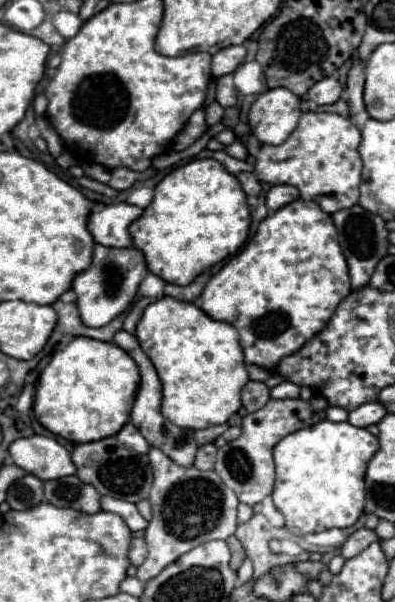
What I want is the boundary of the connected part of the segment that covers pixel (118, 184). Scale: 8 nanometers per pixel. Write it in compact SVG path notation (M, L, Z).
M113 170L111 172L111 182L109 182L109 186L111 188L115 188L115 190L127 190L127 188L131 188L135 182L137 182L137 174L133 174L133 170Z

